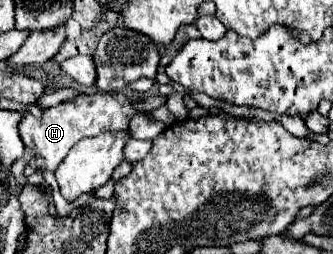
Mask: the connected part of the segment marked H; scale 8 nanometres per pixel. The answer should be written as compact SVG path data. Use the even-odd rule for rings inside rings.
M93 93L93 95L77 95L69 101L63 101L55 107L49 107L43 111L41 117L33 117L31 113L23 113L23 119L19 121L19 137L25 145L25 149L33 155L31 167L55 171L63 157L69 153L69 149L85 139L95 137L103 131L127 131L131 117L137 113L137 109L131 105L131 101L121 93Z

